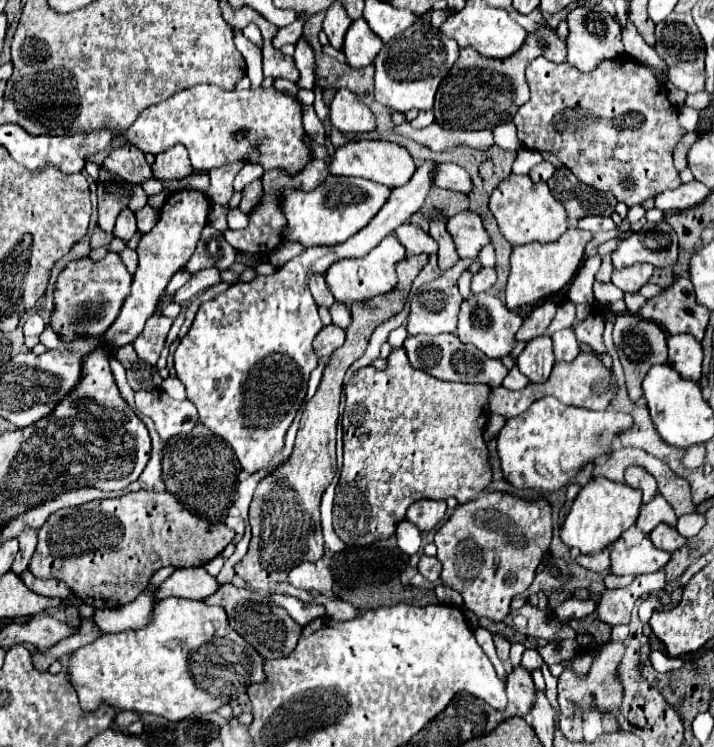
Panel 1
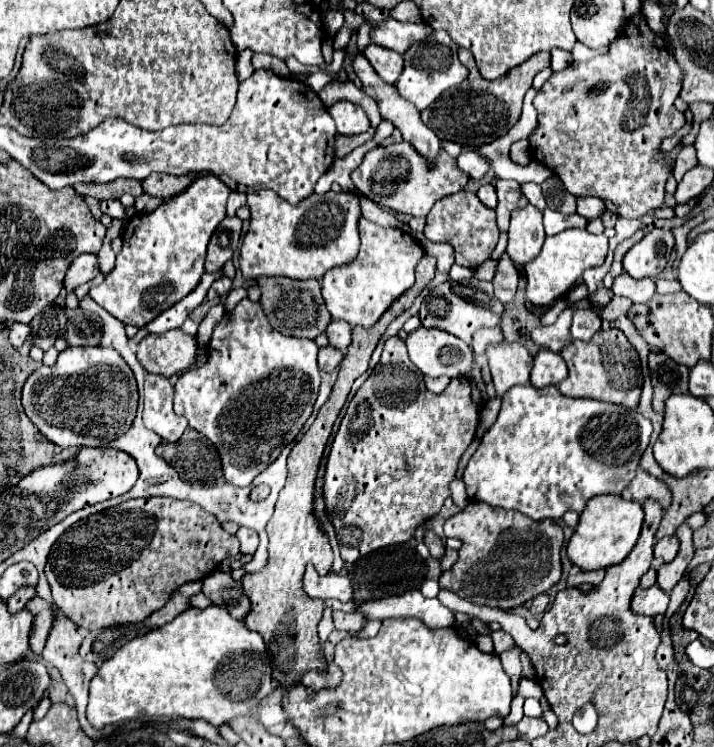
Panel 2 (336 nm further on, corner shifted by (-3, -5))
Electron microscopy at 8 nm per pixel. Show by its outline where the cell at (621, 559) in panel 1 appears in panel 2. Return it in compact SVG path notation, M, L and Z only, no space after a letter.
M683 529L677 535L679 535L679 541L681 541L681 549L679 549L677 557L671 563L663 563L657 569L657 583L661 585L661 589L665 593L671 593L671 589L681 581L689 561L693 559L693 553L695 553L693 543L691 543L691 531Z

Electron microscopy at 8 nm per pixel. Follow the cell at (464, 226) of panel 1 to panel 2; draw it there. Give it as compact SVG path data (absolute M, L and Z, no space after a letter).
M459 191L453 193L451 197L443 197L433 205L433 209L427 215L427 225L425 225L425 237L435 241L435 243L449 243L455 249L455 263L461 267L475 269L483 261L489 259L493 253L497 239L499 239L499 229L495 223L495 211L487 209L475 193L469 191Z

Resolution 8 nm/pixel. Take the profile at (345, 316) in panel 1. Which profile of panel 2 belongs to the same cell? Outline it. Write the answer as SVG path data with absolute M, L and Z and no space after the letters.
M331 321L325 333L329 337L329 343L341 351L345 351L351 343L351 325L347 325L347 321Z

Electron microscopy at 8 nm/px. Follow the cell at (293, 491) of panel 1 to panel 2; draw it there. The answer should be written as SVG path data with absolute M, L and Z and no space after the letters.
M425 255L423 261L419 261L419 265L415 269L415 277L417 277L415 285L407 293L403 293L403 297L399 297L399 301L395 301L395 305L391 305L391 309L387 309L387 313L383 313L383 317L373 327L369 327L369 329L355 327L353 329L353 335L351 335L353 339L351 339L351 345L347 347L347 357L341 363L339 377L335 381L331 397L319 409L317 419L311 425L311 429L301 437L299 443L295 443L295 447L289 453L289 459L287 459L289 477L287 477L285 487L279 493L275 513L267 523L267 535L269 535L267 565L257 573L243 575L243 579L241 579L243 591L247 593L247 597L251 599L251 605L253 605L251 613L247 615L245 625L263 637L267 651L269 651L273 677L281 685L297 683L305 671L311 671L311 669L325 671L327 669L327 663L325 663L321 647L319 647L319 637L317 637L317 623L323 615L323 601L311 599L303 591L303 573L305 573L307 563L313 563L313 567L321 575L329 573L331 565L333 565L333 551L329 545L329 537L323 531L323 527L313 511L315 509L315 479L317 479L317 471L321 465L325 445L327 445L331 429L333 429L333 425L335 425L335 421L345 405L345 399L349 395L353 381L367 371L369 357L371 357L373 349L377 347L381 335L385 333L385 329L389 327L389 323L397 315L401 315L405 309L411 307L415 297L433 279L433 273L435 273L435 257Z

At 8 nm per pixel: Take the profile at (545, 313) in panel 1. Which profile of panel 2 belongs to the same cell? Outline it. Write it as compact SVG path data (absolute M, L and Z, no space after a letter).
M565 309L553 325L541 325L541 327L533 329L531 339L541 347L547 347L547 349L559 353L569 343L567 333L569 333L569 325L571 325L571 315L573 315L573 311Z

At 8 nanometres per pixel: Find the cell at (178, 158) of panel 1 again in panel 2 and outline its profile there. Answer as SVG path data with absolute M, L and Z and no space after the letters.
M151 173L145 181L143 181L143 191L153 195L153 197L161 197L161 199L169 199L179 195L183 189L187 189L187 185L191 185L191 181L195 179L195 173L187 173L187 175L165 175L165 173Z

